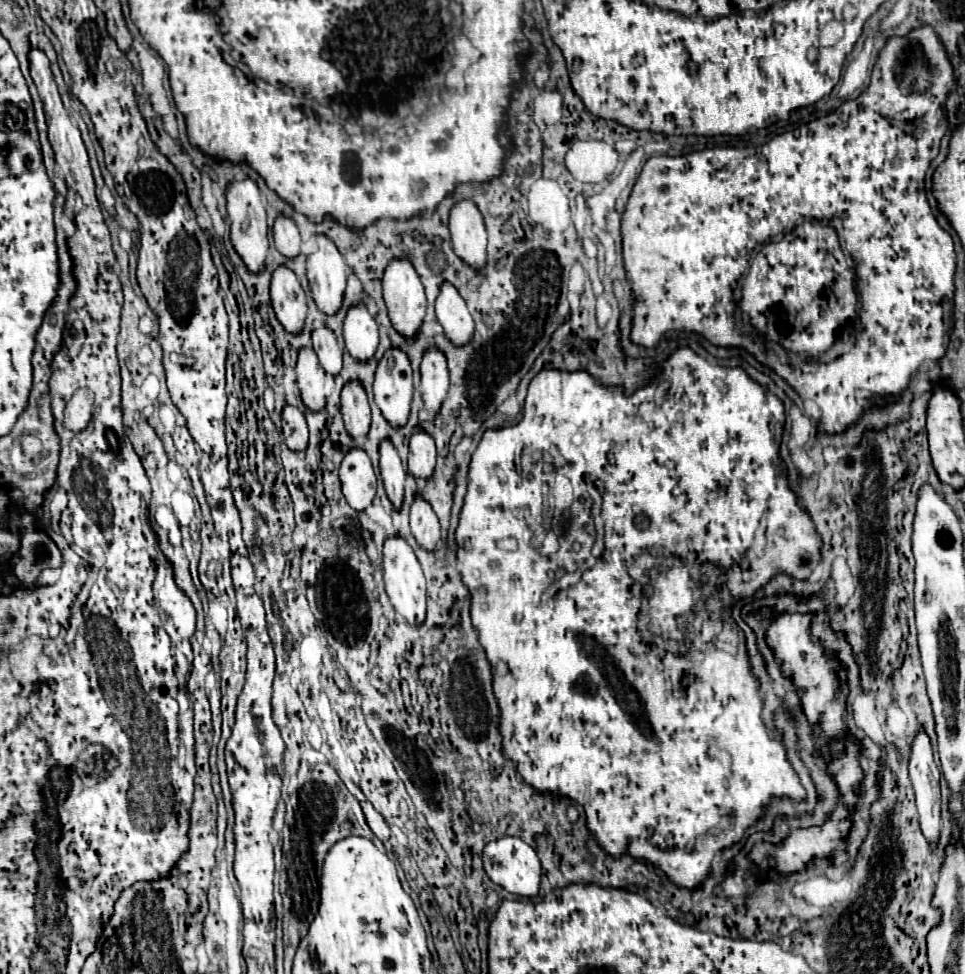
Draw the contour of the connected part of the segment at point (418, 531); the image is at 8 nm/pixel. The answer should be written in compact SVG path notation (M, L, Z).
M421 496L413 498L411 504L411 532L415 540L425 548L425 550L435 550L441 532L439 532L439 520L427 500Z

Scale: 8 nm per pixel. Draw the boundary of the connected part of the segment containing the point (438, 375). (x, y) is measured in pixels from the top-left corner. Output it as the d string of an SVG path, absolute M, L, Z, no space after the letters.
M429 348L423 354L419 390L423 394L425 408L435 414L439 410L441 402L445 400L447 390L449 390L447 358L445 358L445 354L439 348Z

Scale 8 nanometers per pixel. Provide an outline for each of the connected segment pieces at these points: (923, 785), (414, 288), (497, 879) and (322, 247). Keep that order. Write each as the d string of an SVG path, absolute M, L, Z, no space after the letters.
M923 728L917 730L915 740L911 744L909 778L919 810L921 832L929 846L935 848L939 844L941 834L941 772L933 758L931 740Z
M393 258L383 276L383 298L397 332L413 336L425 318L425 290L407 258Z
M505 836L505 838L489 842L483 848L483 868L485 868L487 876L491 878L491 882L495 882L497 886L505 888L511 894L533 898L539 892L541 864L539 864L539 858L537 858L535 850L529 844L525 844L521 838Z
M317 234L319 250L307 256L307 278L315 304L325 314L335 314L343 300L347 264L337 246L325 236Z

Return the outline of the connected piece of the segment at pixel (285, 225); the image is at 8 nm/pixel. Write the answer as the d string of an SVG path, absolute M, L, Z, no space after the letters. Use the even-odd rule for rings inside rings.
M277 216L275 224L273 224L273 240L275 240L275 248L285 254L287 258L293 258L299 254L299 228L293 220L289 220L287 216Z

